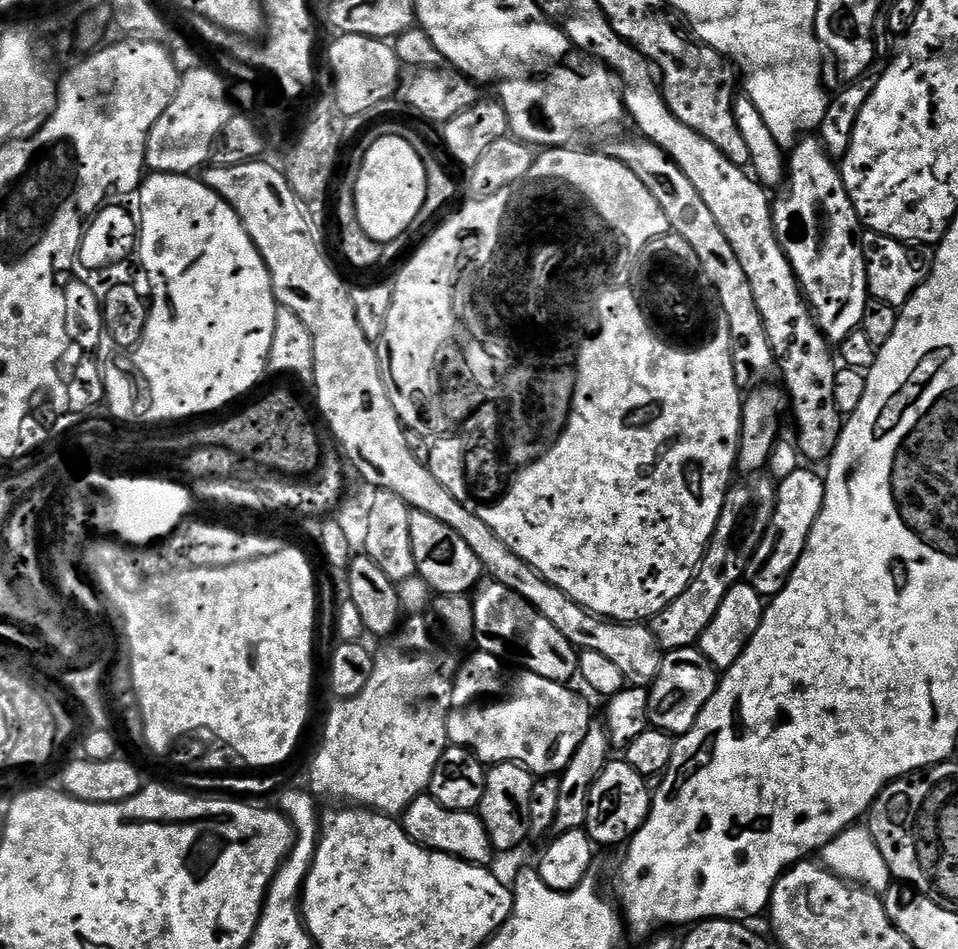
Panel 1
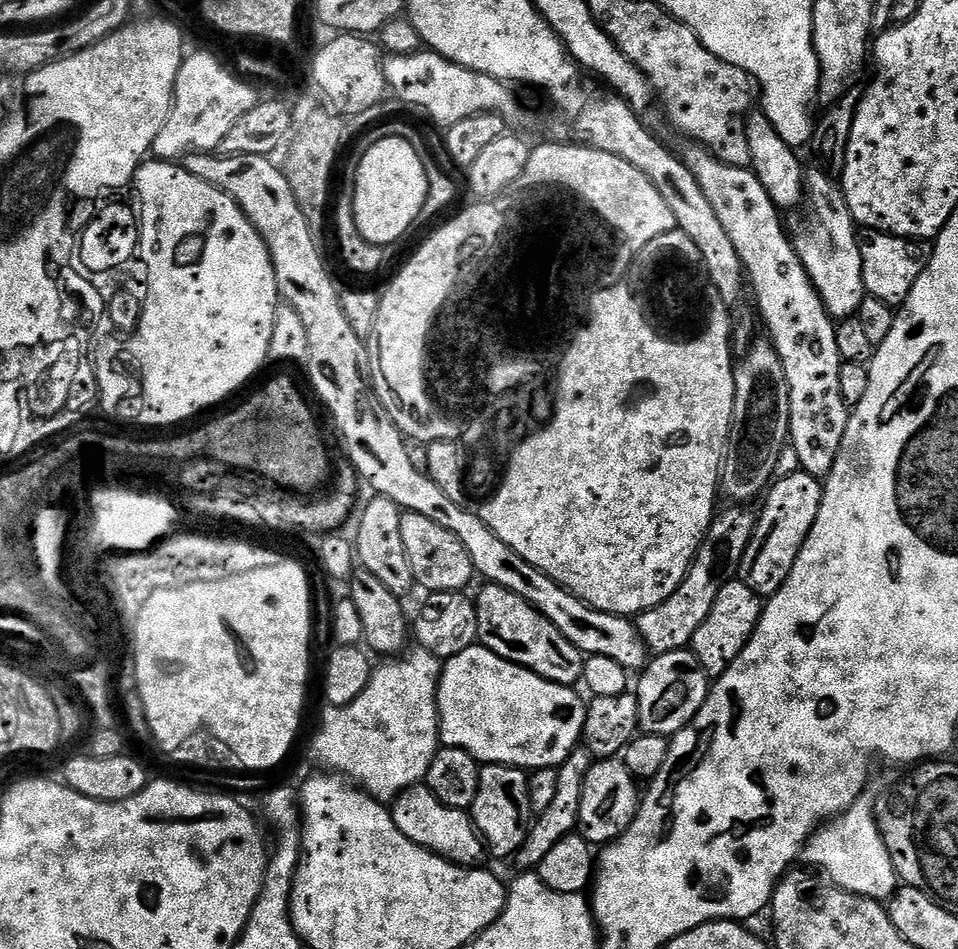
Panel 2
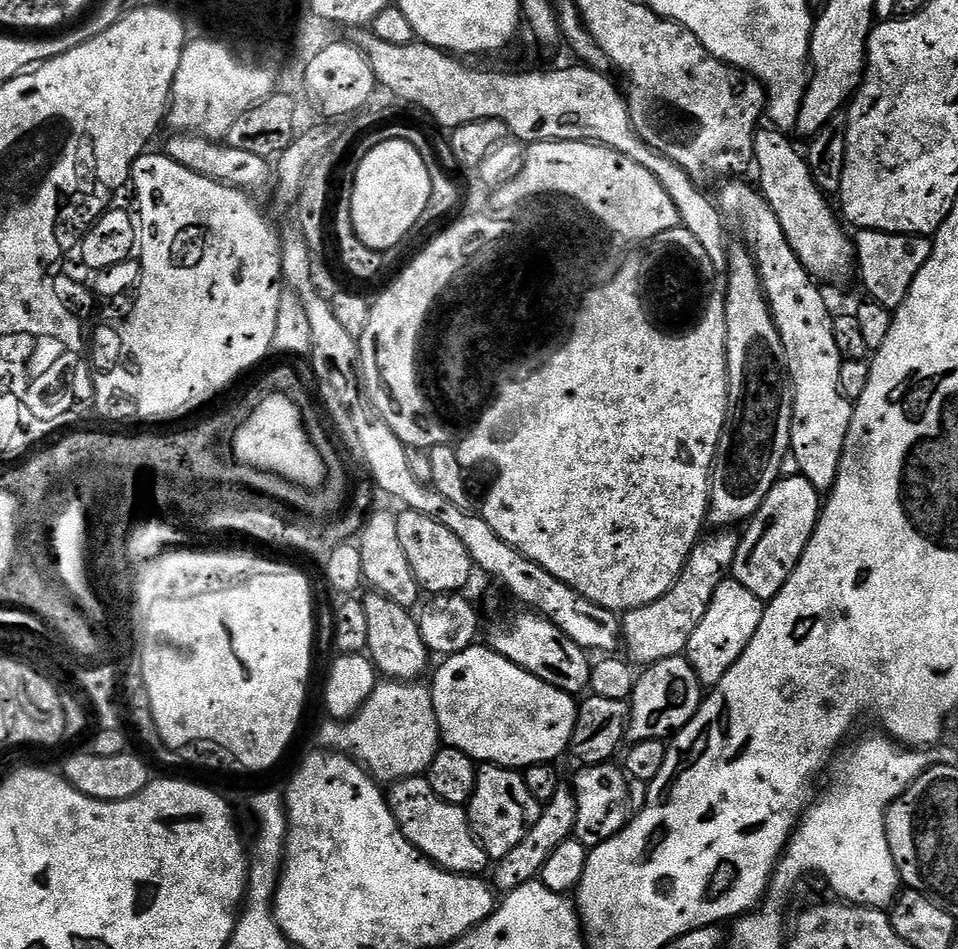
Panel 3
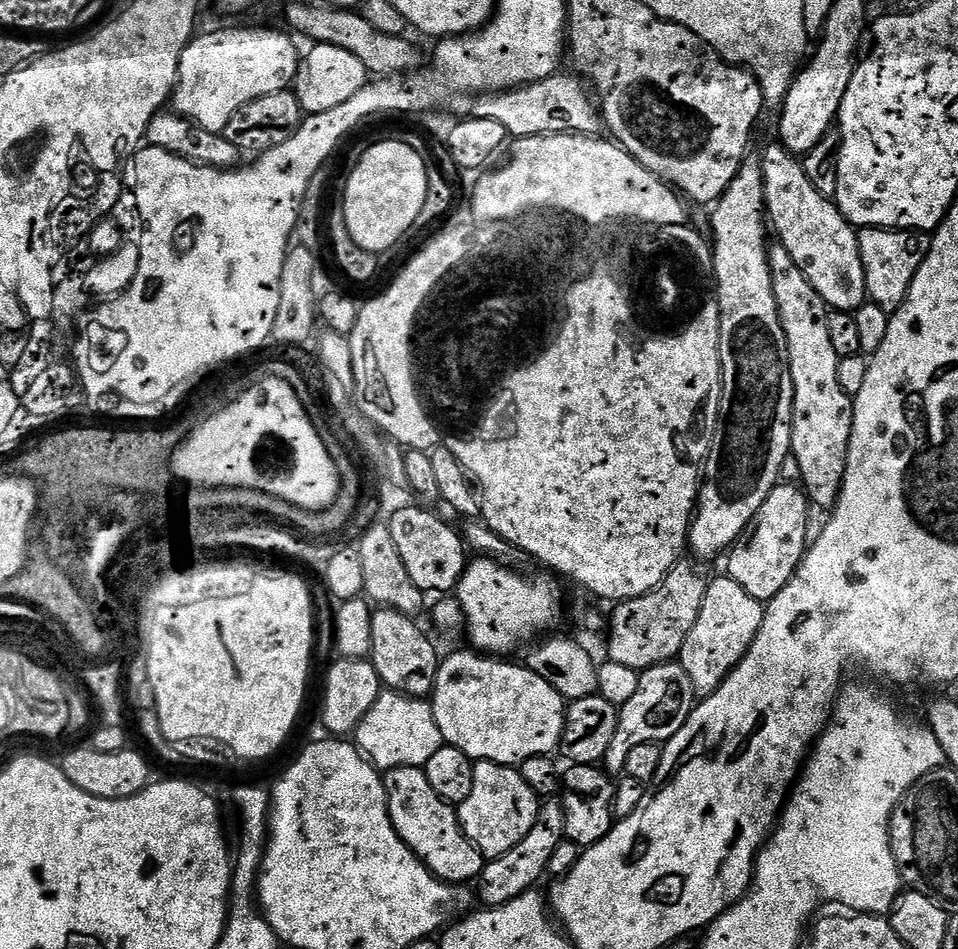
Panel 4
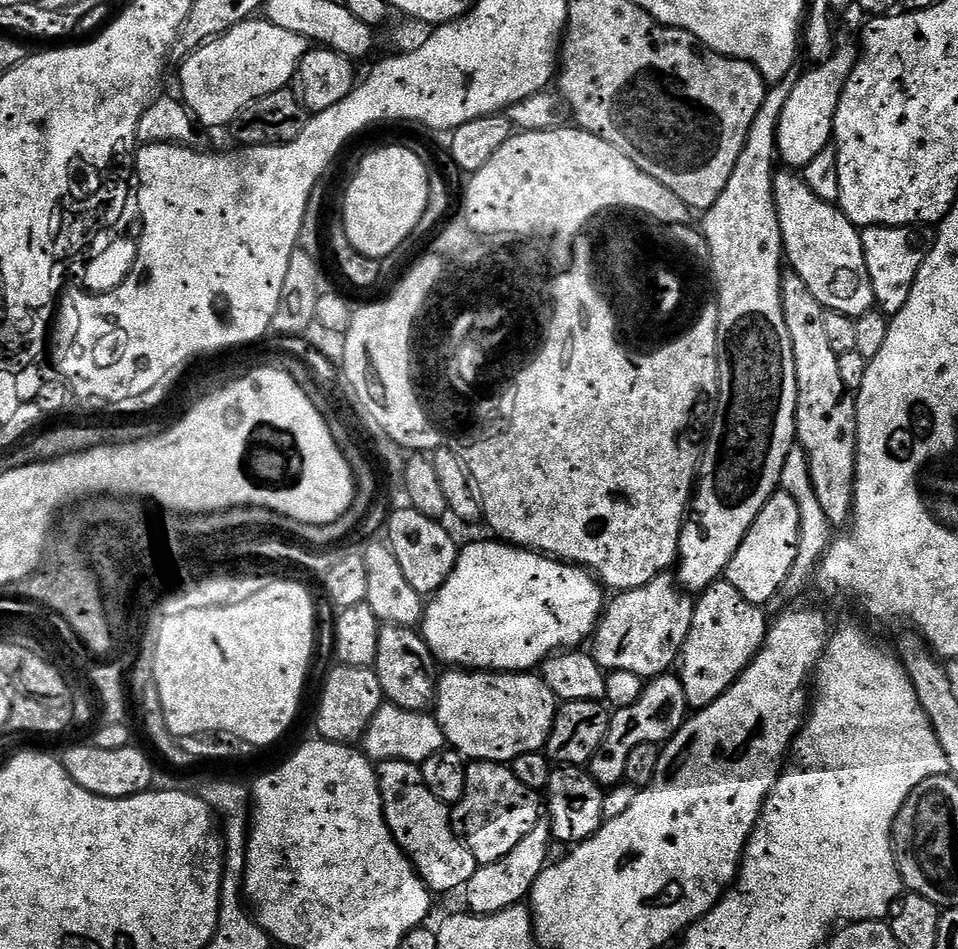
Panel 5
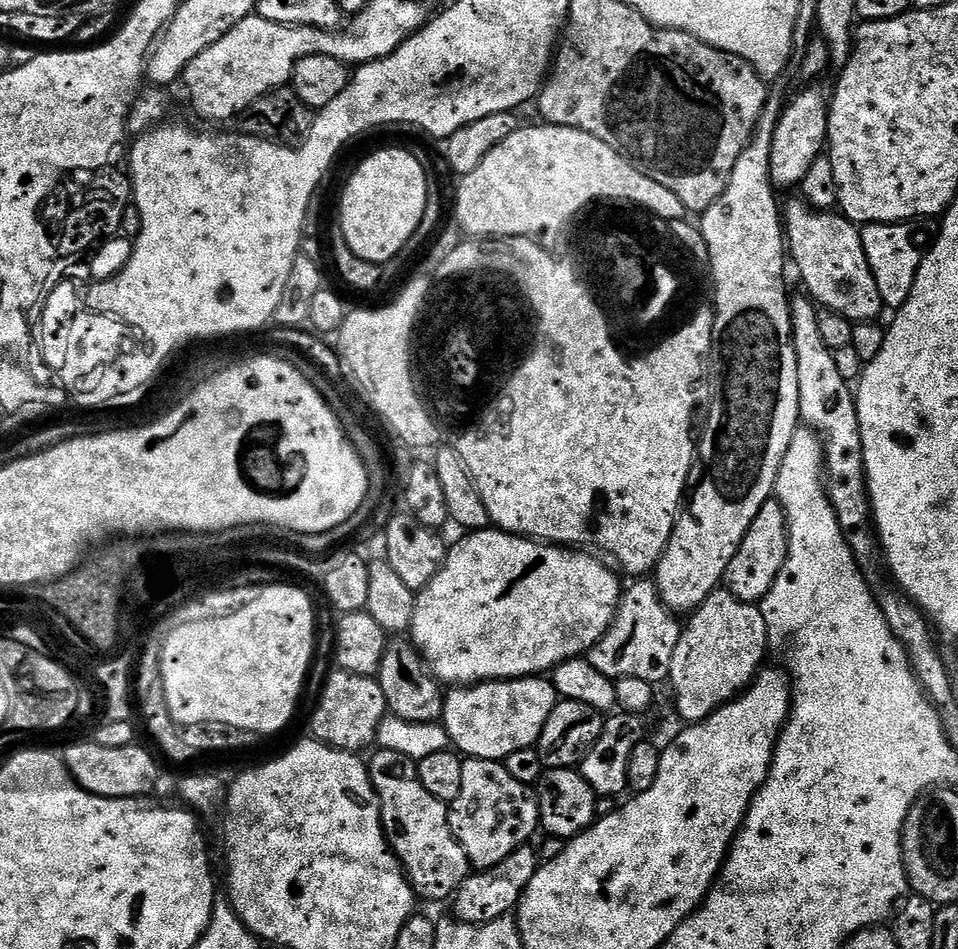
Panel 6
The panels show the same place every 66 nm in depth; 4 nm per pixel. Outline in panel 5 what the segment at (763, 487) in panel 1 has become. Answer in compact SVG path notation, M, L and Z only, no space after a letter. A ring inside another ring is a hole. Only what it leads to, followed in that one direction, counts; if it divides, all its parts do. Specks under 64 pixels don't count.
M671 575L650 578L646 586L615 593L606 607L591 637L590 654L605 673L630 670L646 682L671 673L694 622L696 600L678 587Z

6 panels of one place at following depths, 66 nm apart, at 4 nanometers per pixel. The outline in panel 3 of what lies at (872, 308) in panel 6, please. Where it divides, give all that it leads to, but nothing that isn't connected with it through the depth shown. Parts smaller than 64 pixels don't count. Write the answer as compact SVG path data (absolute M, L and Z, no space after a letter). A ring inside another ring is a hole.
M772 126L767 127L761 127L754 138L754 172L760 175L760 192L770 210L774 210L774 218L782 222L788 244L794 254L798 254L808 273L817 281L829 280L832 284L840 284L854 272L853 241L844 233L845 225L838 219L834 208L832 213L829 197L814 182L801 149L799 152L785 133Z

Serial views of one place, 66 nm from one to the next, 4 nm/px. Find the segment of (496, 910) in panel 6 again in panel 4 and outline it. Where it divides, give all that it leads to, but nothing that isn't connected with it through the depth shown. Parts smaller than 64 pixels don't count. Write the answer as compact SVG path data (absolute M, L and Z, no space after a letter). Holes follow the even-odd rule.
M545 799L541 803L534 830L530 830L530 834L526 834L526 838L522 838L522 842L518 842L514 850L506 850L504 856L487 861L484 869L480 871L478 885L480 884L481 905L497 908L522 894L533 891L537 887L536 883L543 878L548 863L555 858L560 844L565 843L565 828L566 814L562 810L559 799Z

